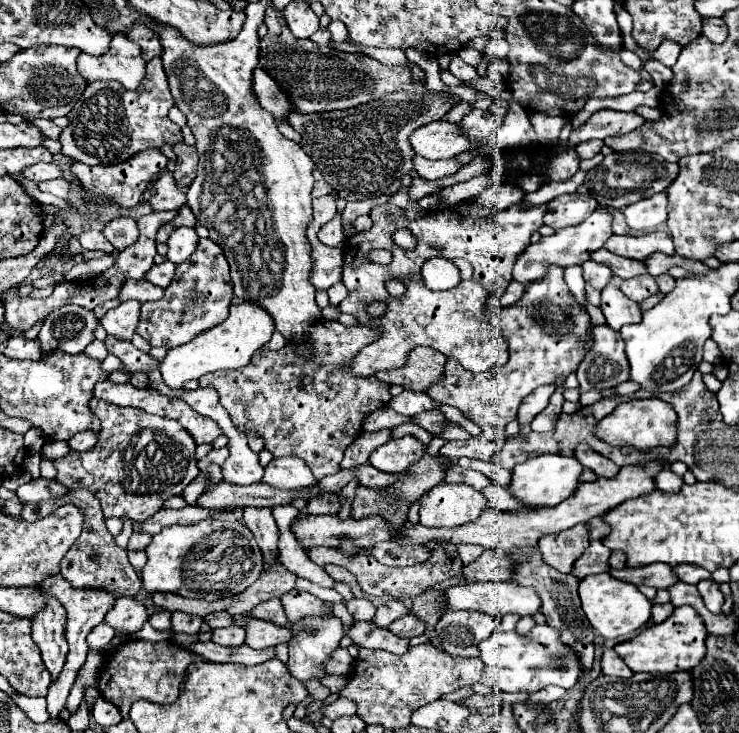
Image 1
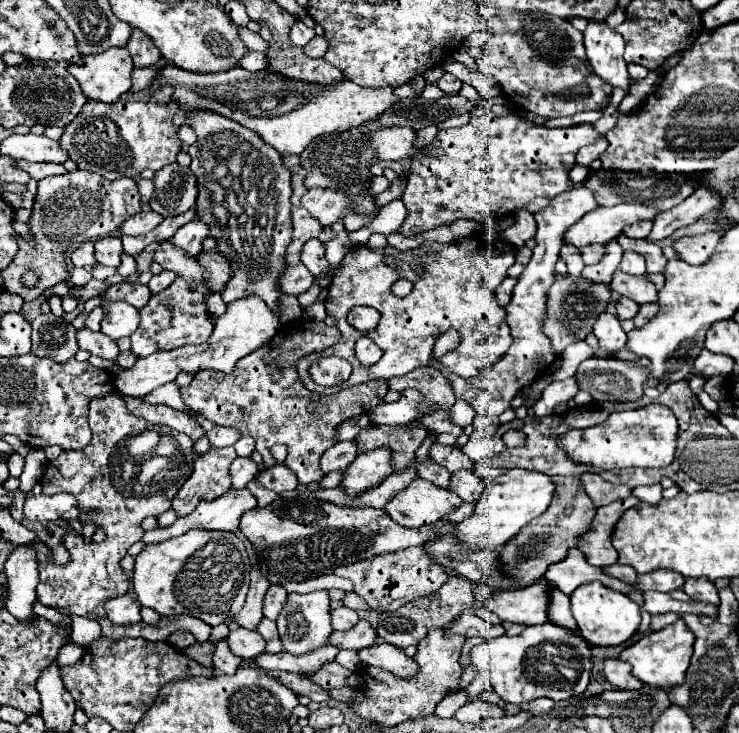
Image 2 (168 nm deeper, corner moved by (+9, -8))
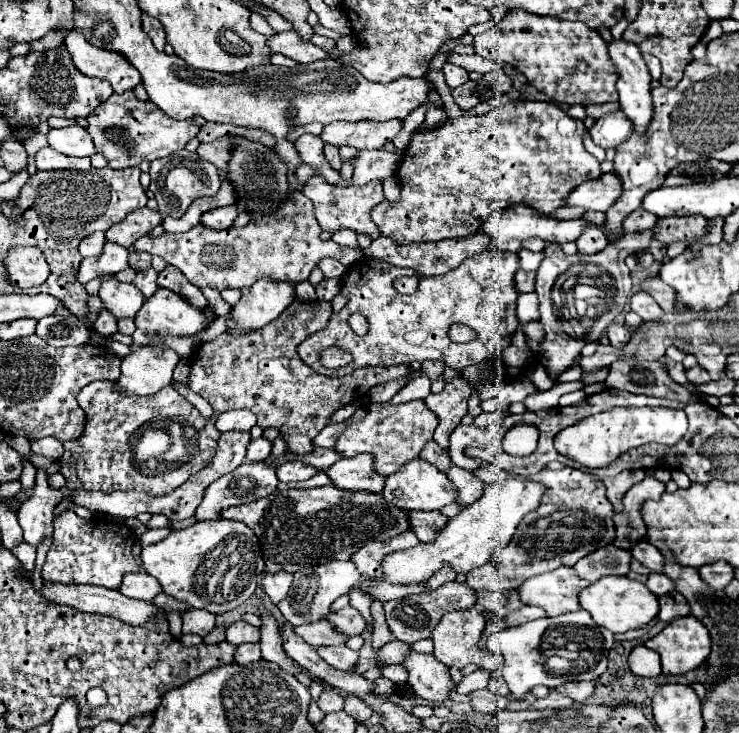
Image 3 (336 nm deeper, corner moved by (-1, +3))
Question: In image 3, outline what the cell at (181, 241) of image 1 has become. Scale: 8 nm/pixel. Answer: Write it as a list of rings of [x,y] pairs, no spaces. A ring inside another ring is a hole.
[[[235,206],[215,208],[201,216],[201,224],[211,230],[227,230],[233,224],[233,220],[237,218],[237,214],[239,214],[239,210]]]

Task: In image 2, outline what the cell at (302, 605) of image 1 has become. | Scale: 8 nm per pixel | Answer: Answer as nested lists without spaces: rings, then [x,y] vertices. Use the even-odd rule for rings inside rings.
[[[269,585],[267,593],[265,593],[265,599],[263,599],[263,615],[271,621],[277,619],[283,603],[287,599],[287,591],[285,587],[279,587],[279,585]]]

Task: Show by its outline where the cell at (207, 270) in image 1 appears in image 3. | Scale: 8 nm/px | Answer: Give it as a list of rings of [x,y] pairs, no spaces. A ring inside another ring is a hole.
[[[159,288],[155,292],[155,296],[151,296],[149,300],[143,302],[139,314],[135,316],[137,330],[133,332],[133,342],[137,346],[147,346],[147,344],[157,344],[165,336],[179,336],[179,338],[195,336],[197,332],[211,326],[211,322],[213,320],[207,318],[201,308],[195,308],[193,304],[187,304],[187,300],[183,300],[183,296],[179,296],[179,294],[175,294],[167,288]]]

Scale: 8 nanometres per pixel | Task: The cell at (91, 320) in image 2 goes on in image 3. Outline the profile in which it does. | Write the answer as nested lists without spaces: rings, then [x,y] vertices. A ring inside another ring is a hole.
[[[103,310],[99,312],[97,320],[95,320],[95,332],[99,332],[101,336],[111,336],[117,332],[117,318],[111,316],[111,312]]]

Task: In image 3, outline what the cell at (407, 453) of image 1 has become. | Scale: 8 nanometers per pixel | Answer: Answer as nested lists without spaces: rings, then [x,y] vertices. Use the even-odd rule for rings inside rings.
[[[359,454],[353,458],[343,458],[335,462],[327,470],[331,482],[341,490],[367,490],[367,492],[381,492],[385,484],[385,476],[375,472],[373,456]]]

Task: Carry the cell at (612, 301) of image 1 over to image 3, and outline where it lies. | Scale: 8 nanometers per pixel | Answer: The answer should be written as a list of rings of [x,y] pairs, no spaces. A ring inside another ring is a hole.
[[[611,322],[607,326],[607,338],[609,342],[615,346],[615,348],[623,348],[627,342],[629,342],[629,332],[627,332],[627,326],[623,322]]]

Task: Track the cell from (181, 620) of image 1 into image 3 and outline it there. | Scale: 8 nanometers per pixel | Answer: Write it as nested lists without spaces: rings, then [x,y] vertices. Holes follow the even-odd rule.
[[[193,608],[183,612],[183,634],[189,634],[191,630],[203,630],[203,632],[191,632],[191,634],[207,636],[213,628],[215,628],[215,614],[193,610]]]

